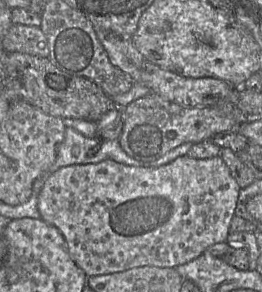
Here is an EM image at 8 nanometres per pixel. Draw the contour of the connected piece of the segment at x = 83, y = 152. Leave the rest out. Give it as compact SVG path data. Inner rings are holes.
M72 127L65 130L65 137L57 148L57 156L50 173L74 164L94 164L113 160L127 166L144 166L144 163L128 156L118 140L87 138Z

